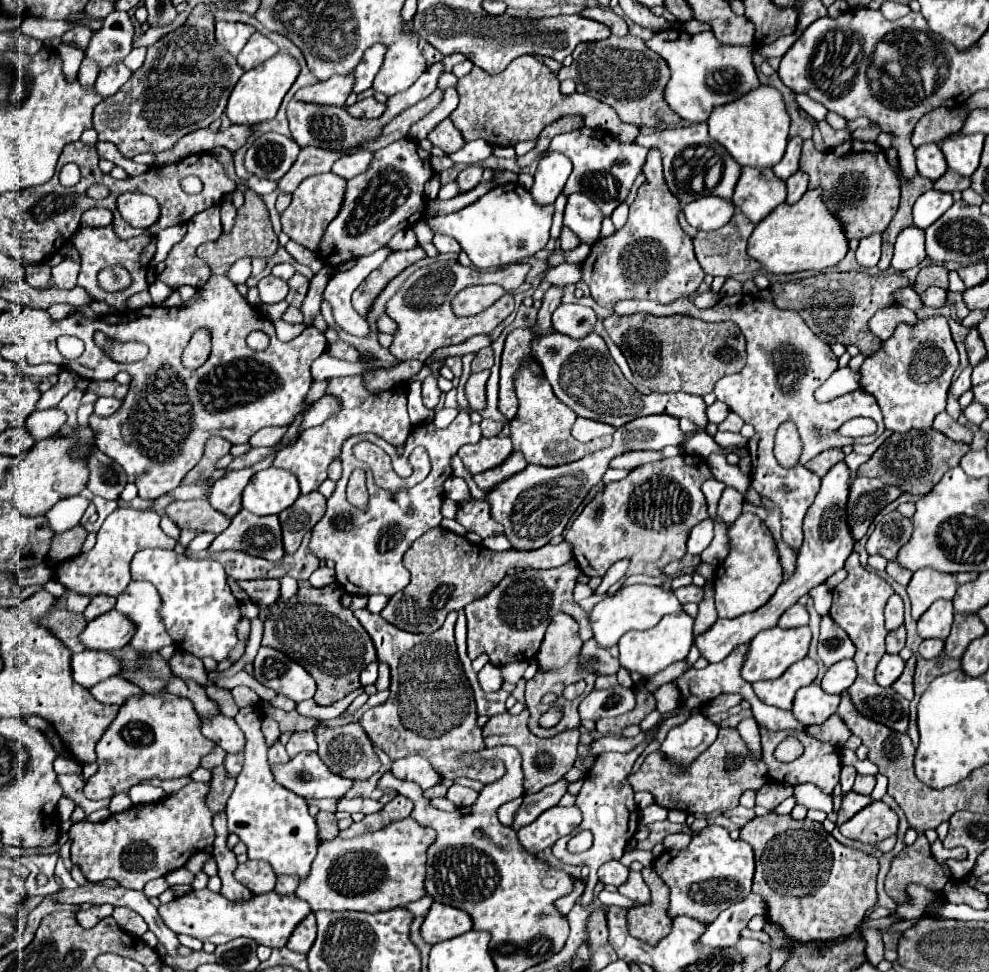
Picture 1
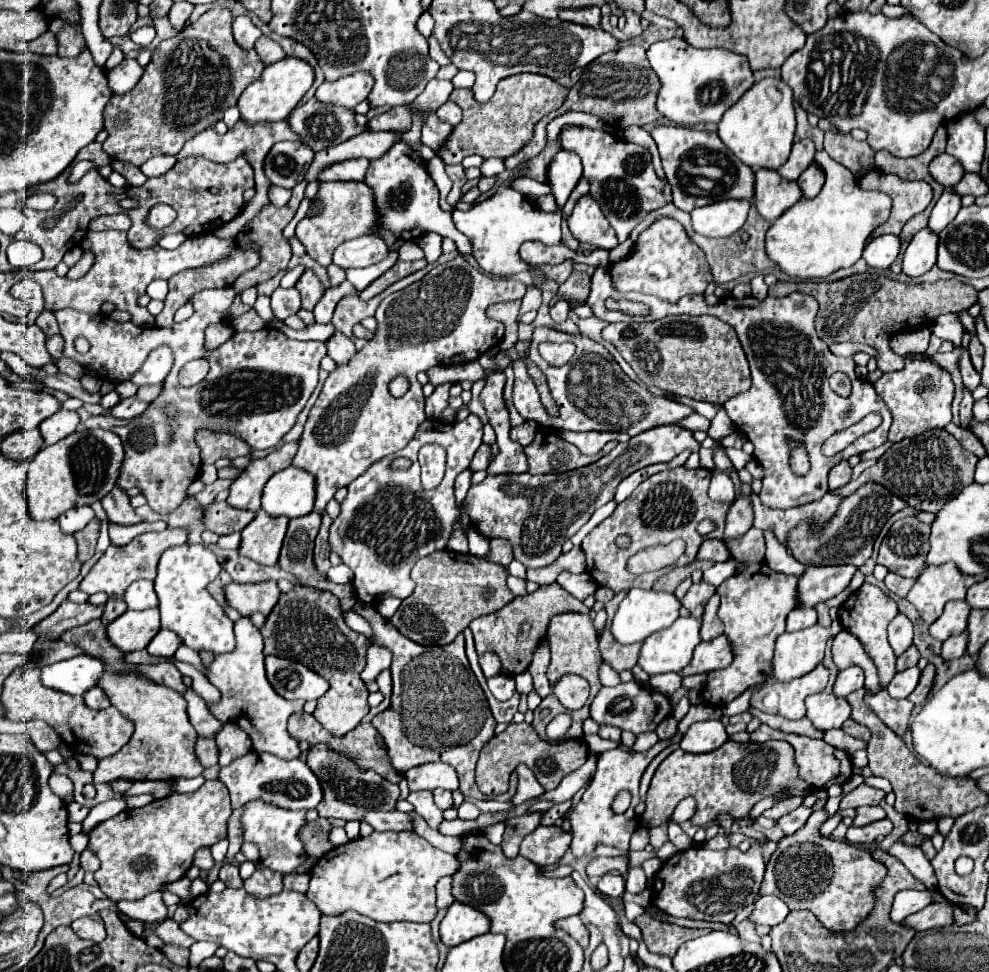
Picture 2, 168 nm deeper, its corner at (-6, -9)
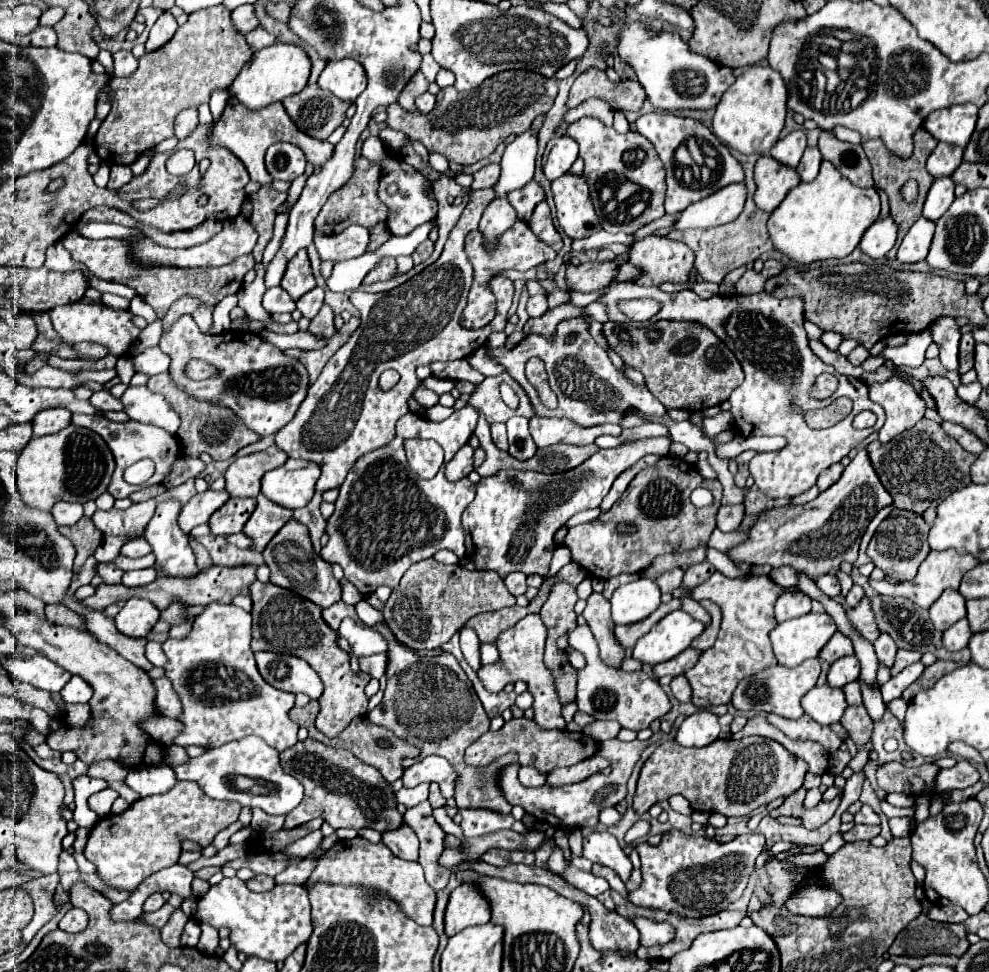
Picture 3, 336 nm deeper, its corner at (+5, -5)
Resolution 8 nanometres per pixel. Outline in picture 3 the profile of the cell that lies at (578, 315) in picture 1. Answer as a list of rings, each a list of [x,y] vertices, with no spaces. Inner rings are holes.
[[[530,296],[528,304],[526,304],[526,312],[530,314],[530,318],[538,318],[548,310],[548,302],[546,296]]]

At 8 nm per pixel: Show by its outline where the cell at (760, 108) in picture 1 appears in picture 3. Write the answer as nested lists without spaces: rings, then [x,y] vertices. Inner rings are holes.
[[[750,66],[720,98],[712,118],[714,134],[732,150],[744,154],[770,154],[770,148],[776,144],[778,134],[784,128],[786,100],[788,90],[780,72],[770,66]]]

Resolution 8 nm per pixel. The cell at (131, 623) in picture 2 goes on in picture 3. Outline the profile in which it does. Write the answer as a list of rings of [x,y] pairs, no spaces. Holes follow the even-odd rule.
[[[130,598],[114,620],[116,628],[120,628],[122,634],[132,638],[144,638],[158,622],[158,618],[160,610],[152,602],[144,598]]]

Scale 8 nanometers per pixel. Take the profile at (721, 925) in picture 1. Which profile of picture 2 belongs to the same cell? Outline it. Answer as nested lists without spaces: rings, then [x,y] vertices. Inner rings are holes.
[[[761,896],[757,902],[755,902],[755,908],[753,912],[749,914],[749,922],[751,924],[765,924],[765,926],[775,926],[779,922],[785,920],[785,916],[789,914],[789,908],[787,904],[777,898],[777,896]]]

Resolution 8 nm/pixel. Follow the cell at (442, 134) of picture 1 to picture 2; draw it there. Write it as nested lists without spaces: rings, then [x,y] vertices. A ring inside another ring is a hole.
[[[431,114],[431,116],[427,116],[427,120],[425,120],[421,140],[423,140],[423,144],[427,144],[429,148],[439,150],[439,148],[443,148],[443,144],[447,142],[447,136],[451,136],[451,132],[453,132],[453,126],[445,124],[445,122],[439,122],[439,118],[437,118],[435,114]]]

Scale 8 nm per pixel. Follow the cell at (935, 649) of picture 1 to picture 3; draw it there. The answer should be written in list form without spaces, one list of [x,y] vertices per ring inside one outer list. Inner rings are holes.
[[[962,618],[962,620],[958,620],[954,626],[950,626],[944,632],[944,638],[942,638],[944,640],[944,648],[950,650],[950,652],[962,650],[968,644],[970,636],[972,636],[972,632],[970,632],[970,626],[968,626],[968,620]]]

